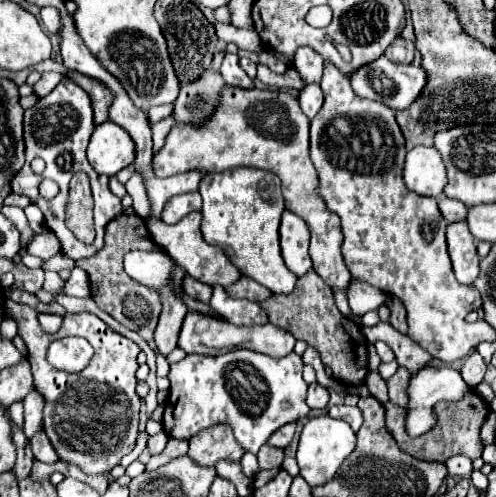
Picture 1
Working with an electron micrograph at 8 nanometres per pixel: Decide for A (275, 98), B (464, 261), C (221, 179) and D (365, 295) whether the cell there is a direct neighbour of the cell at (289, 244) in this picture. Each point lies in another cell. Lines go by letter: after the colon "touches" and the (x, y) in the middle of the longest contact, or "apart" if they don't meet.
A: touches (309, 232)
B: apart
C: touches (280, 248)
D: apart

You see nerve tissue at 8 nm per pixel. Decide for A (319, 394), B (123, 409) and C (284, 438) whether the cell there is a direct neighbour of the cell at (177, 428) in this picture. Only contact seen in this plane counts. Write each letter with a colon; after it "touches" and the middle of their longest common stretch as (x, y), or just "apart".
A: touches (306, 398)
B: apart
C: touches (279, 428)

